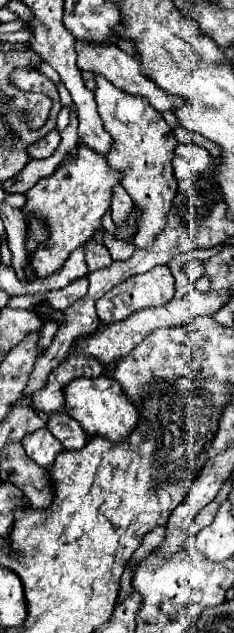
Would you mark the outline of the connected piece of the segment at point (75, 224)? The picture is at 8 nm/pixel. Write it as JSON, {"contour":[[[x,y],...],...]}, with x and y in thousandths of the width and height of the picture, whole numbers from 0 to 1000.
{"contour":[[[350,227],[308,259],[256,262],[214,281],[179,281],[137,300],[111,303],[94,335],[162,344],[205,360],[205,376],[171,382],[154,398],[128,404],[128,423],[154,439],[197,439],[256,427],[291,404],[402,373],[402,367],[436,357],[436,341],[470,332],[479,294],[496,291],[496,275],[462,269],[453,250],[427,250],[402,237],[376,237],[376,231]]]}

